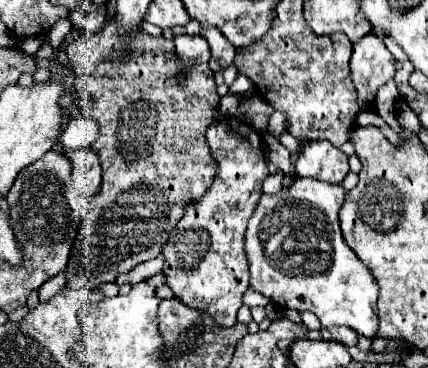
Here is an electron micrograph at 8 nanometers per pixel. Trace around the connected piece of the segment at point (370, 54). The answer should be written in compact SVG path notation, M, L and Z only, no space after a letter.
M365 35L357 43L353 43L351 55L351 79L357 87L359 105L369 105L377 89L395 75L395 57L383 45L383 41L375 35Z

